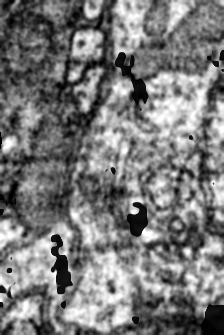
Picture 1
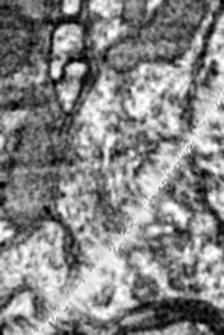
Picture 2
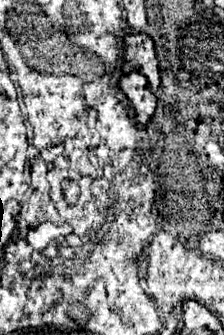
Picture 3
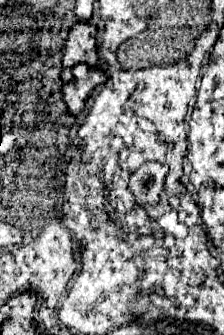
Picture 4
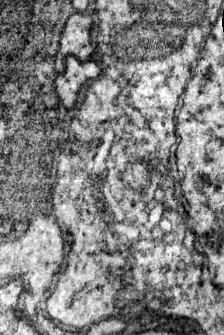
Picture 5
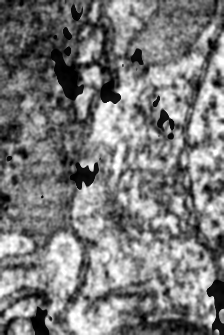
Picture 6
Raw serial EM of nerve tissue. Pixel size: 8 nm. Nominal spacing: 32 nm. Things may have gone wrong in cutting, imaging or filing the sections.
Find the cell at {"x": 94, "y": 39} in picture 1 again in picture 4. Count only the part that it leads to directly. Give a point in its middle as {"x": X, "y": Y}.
{"x": 81, "y": 43}

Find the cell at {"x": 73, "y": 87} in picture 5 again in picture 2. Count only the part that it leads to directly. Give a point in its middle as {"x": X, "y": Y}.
{"x": 67, "y": 88}

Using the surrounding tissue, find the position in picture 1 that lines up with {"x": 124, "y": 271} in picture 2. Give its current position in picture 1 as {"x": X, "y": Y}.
{"x": 128, "y": 287}

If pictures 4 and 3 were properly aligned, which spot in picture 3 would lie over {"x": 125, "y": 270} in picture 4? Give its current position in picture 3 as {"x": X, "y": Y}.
{"x": 91, "y": 280}

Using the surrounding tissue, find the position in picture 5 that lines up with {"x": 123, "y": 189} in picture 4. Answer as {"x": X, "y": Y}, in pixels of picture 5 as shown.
{"x": 111, "y": 181}

